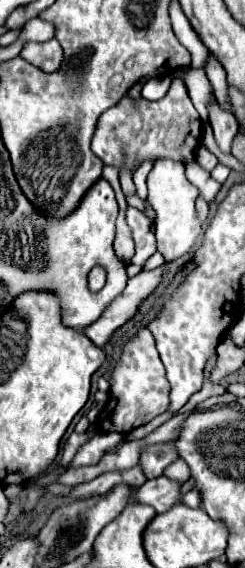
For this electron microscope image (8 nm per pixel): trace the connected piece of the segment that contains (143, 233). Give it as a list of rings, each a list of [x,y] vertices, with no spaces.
[[[130,207],[126,209],[126,223],[132,229],[132,237],[136,243],[134,249],[134,257],[132,263],[142,267],[146,263],[146,259],[156,251],[156,237],[154,237],[154,227],[148,225],[148,219],[142,215],[140,209]]]

